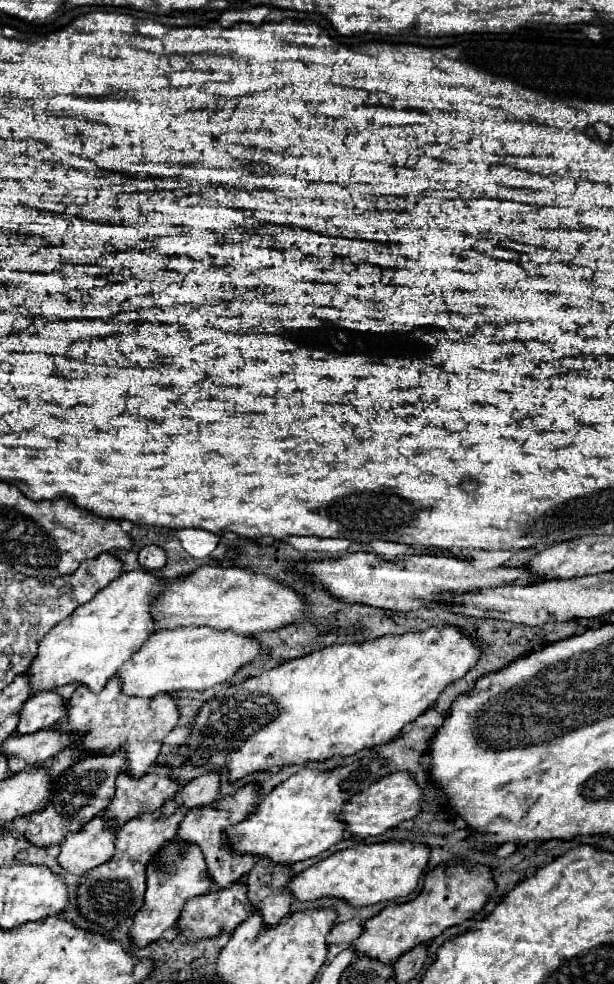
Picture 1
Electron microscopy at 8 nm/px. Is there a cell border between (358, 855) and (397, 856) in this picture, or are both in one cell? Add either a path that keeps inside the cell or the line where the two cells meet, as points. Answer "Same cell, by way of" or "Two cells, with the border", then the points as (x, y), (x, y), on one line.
Same cell, by way of (380, 849)

